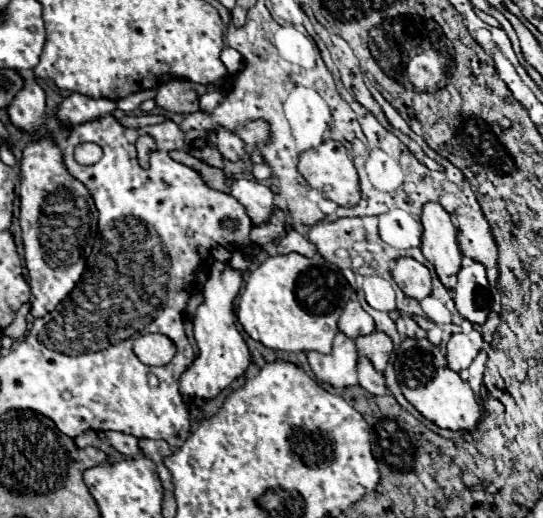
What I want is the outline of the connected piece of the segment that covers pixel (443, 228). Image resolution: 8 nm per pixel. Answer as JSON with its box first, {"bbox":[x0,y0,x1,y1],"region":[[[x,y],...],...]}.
{"bbox":[420,202,462,288],"region":[[[428,202],[422,208],[422,226],[420,250],[424,258],[434,264],[440,282],[446,288],[454,288],[462,254],[458,250],[456,228],[450,214],[438,202]]]}

